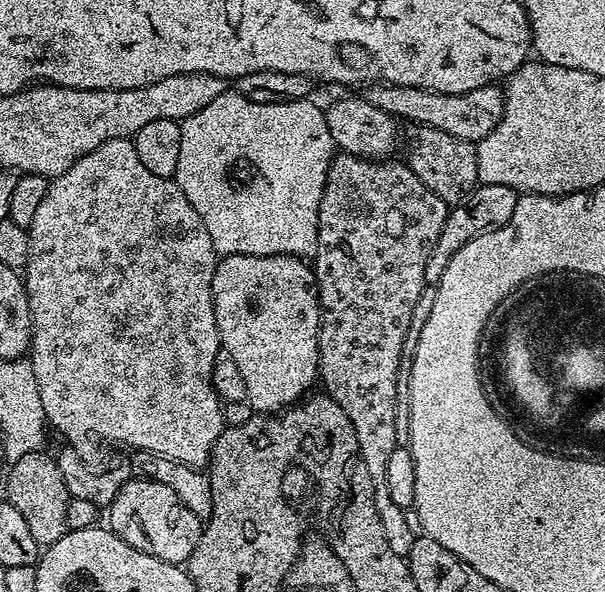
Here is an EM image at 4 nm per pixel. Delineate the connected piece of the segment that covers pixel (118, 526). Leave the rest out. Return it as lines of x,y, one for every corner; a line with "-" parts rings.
129,478
122,490
118,490
114,502
106,509
106,524
118,538
122,538
122,542
134,546
134,550
178,565
183,565
190,554
194,554
194,546
198,546
202,531
201,520
178,499
178,494
174,494
170,486
139,478

